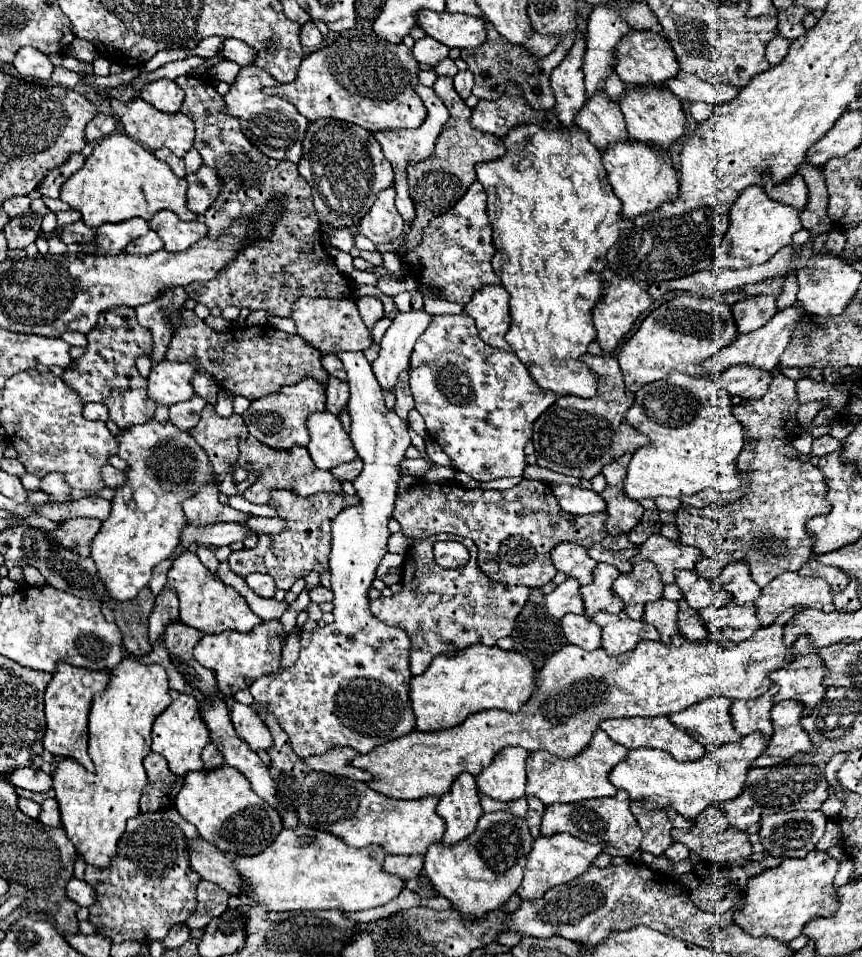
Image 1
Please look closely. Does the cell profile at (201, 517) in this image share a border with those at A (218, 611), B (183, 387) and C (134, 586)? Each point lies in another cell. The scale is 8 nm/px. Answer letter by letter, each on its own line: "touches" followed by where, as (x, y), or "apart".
A: apart
B: apart
C: touches (190, 497)

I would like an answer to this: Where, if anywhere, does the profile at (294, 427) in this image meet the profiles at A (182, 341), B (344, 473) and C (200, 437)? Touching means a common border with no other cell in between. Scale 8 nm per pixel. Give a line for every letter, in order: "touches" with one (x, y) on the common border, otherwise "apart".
A: touches (288, 385)
B: apart
C: touches (245, 425)

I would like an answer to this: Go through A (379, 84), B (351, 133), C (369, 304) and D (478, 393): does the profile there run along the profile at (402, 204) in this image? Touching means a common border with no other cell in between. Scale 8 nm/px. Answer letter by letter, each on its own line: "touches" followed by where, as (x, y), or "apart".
A: touches (410, 128)
B: touches (385, 157)
C: apart
D: apart

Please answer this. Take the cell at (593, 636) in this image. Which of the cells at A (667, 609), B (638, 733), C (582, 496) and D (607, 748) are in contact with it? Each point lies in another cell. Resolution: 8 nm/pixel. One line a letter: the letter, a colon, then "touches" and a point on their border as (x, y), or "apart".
A: apart
B: apart
C: apart
D: apart

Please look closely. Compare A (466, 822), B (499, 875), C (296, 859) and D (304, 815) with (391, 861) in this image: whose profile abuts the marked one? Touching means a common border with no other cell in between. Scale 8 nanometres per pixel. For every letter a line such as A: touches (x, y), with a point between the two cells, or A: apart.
A: apart
B: touches (423, 862)
C: touches (386, 871)
D: touches (404, 854)

